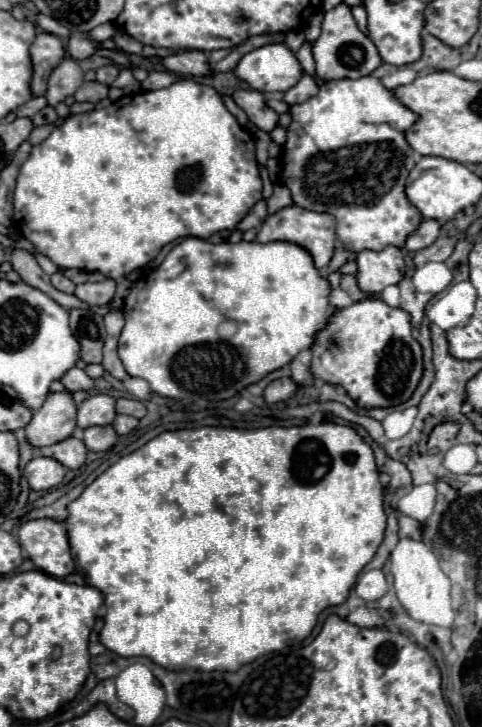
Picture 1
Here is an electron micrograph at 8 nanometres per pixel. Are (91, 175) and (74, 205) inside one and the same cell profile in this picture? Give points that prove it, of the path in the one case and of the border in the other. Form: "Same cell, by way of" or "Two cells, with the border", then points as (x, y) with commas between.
Same cell, by way of (70, 184)

